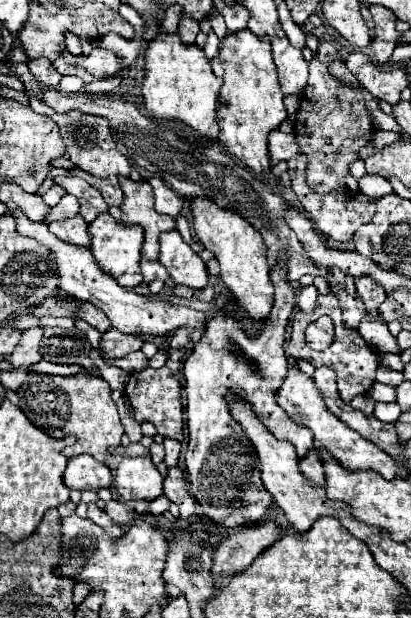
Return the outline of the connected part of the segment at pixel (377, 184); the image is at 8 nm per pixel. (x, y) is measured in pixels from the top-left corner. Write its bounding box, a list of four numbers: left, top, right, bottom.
[359,175,395,199]

